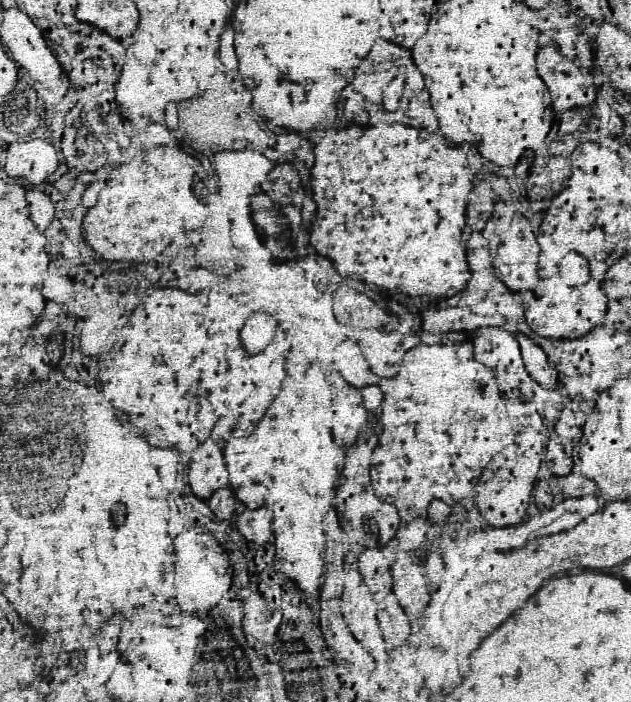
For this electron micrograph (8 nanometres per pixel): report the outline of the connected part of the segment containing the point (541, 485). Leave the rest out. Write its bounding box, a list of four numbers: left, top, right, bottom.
[534,480,552,510]

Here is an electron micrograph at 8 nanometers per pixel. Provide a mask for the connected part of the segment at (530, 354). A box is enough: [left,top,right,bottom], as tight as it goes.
[514,334,551,388]

